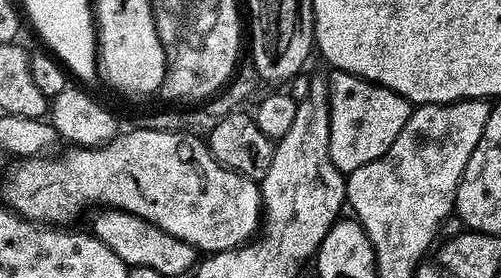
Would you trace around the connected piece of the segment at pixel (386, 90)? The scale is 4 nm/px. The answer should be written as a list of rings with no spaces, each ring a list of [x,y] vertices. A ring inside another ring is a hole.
[[[333,70],[327,76],[330,103],[330,157],[334,165],[347,173],[382,157],[394,137],[402,133],[410,114],[410,104],[389,87],[381,87],[369,79],[360,79],[345,71]]]

